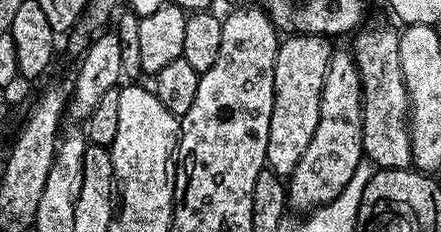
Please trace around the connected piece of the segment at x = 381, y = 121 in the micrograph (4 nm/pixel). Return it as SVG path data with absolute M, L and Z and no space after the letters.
M362 27L352 37L351 51L359 66L363 138L361 151L374 169L399 170L412 165L409 137L409 95L403 82L403 65L399 63L399 32L393 28Z

